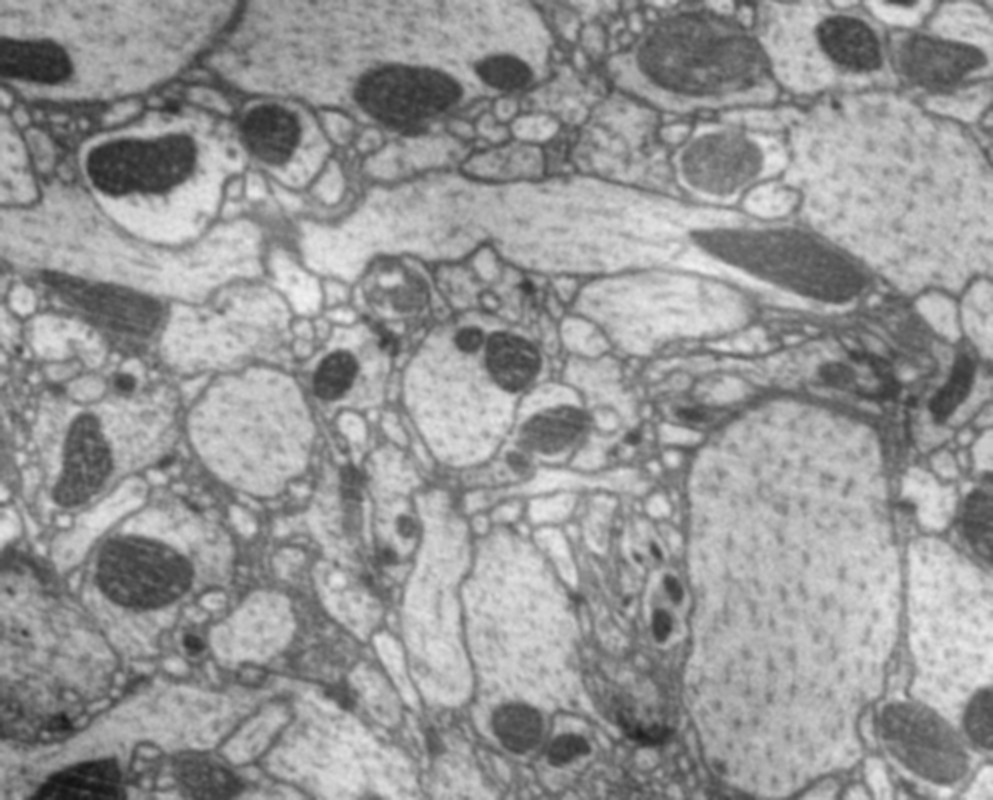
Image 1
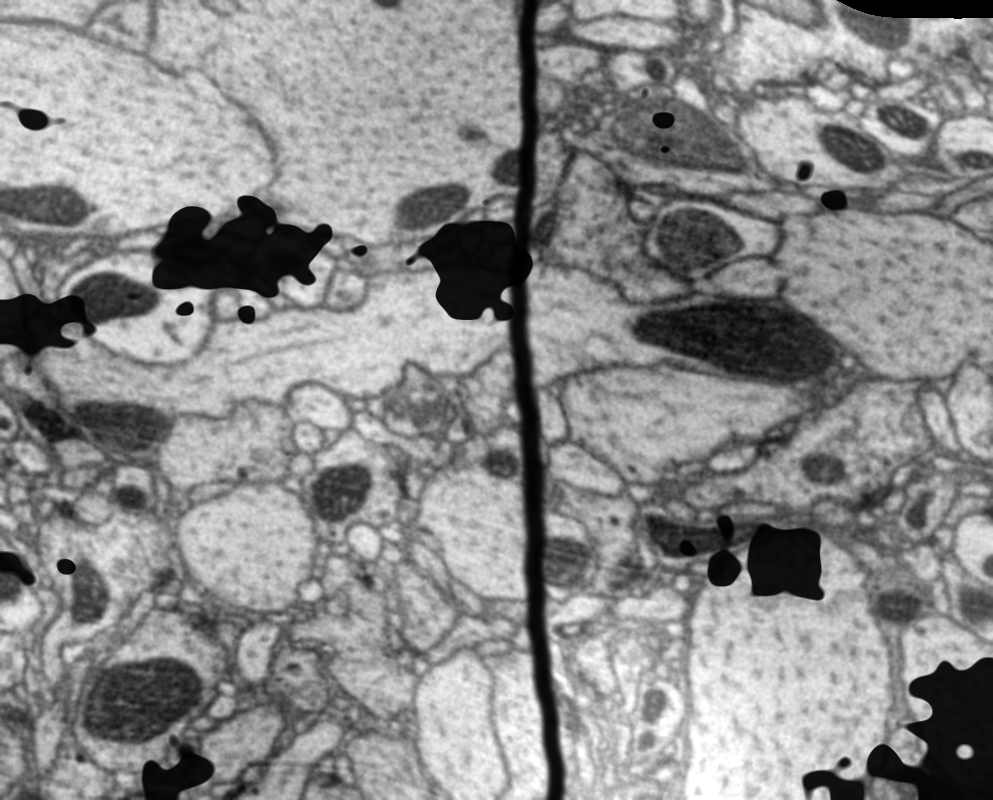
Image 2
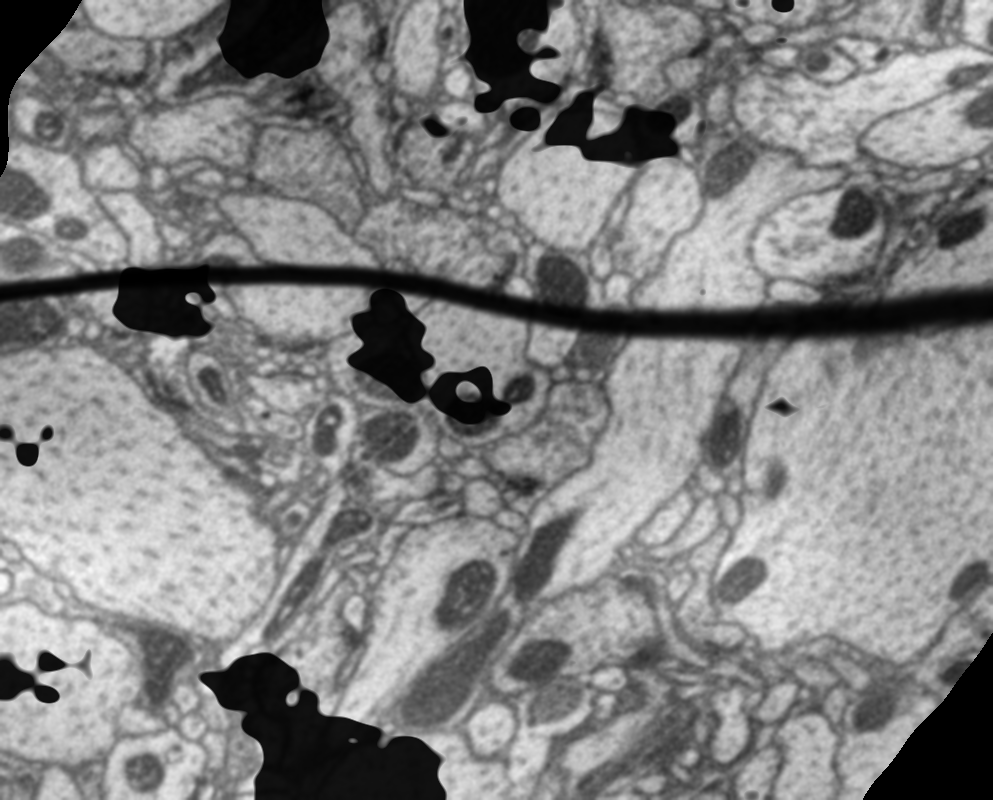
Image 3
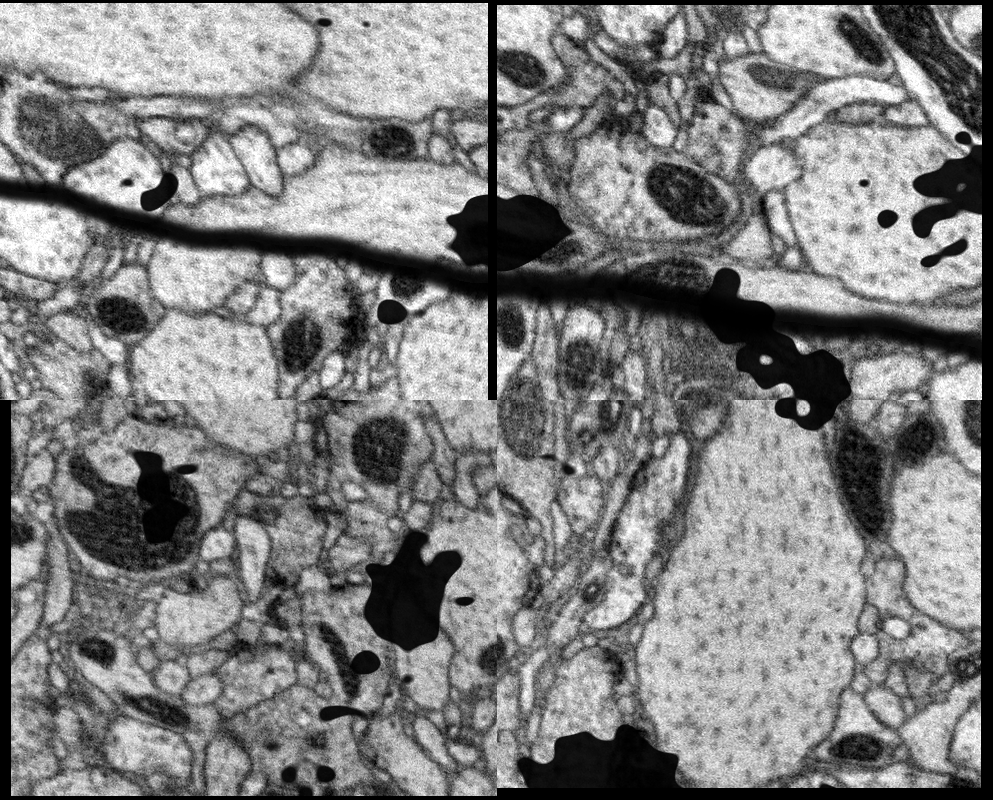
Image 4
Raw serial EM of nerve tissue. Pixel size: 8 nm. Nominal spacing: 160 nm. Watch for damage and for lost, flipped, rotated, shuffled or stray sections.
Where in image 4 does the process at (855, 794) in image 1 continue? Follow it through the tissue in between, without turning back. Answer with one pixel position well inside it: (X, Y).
(887, 706)

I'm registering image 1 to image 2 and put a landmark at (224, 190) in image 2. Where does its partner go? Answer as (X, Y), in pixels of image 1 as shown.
(222, 56)

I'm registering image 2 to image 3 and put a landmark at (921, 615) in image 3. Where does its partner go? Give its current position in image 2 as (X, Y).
(466, 11)

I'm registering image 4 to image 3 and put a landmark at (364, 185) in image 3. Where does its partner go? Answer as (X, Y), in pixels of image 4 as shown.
(346, 589)

